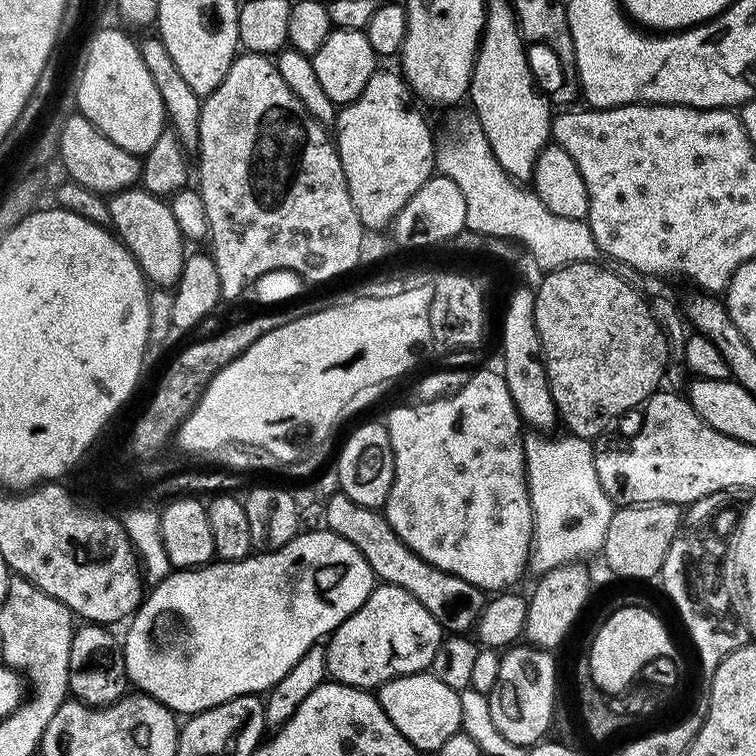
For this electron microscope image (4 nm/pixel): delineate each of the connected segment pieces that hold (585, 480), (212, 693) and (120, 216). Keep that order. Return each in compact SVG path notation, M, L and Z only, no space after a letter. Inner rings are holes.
M528 434L523 437L524 465L528 475L528 492L532 495L534 514L534 534L532 535L532 558L530 561L537 573L543 574L563 564L583 561L584 556L592 556L604 547L606 530L614 511L612 499L602 490L598 482L598 470L594 470L594 448L581 436L563 434L557 440L548 434Z
M327 528L308 532L307 530L302 530L286 546L282 546L276 551L254 552L252 555L247 556L246 559L222 560L206 564L203 568L185 568L183 570L169 571L168 577L159 581L153 587L156 589L149 596L147 593L141 599L140 607L132 613L127 621L128 633L125 636L123 634L122 645L128 683L137 693L162 702L162 706L166 706L170 711L184 718L196 716L202 710L210 710L222 702L230 702L230 698L259 695L268 692L294 668L298 660L304 656L310 647L317 645L320 641L330 636L341 622L345 621L350 614L356 612L365 604L366 598L373 592L377 582L370 564L362 557L361 551L356 546L351 545L350 542L347 542L346 538L334 534ZM199 632L215 632L212 636L213 644L210 654L208 651L203 650L204 642Z
M143 186L123 188L107 197L110 210L110 228L123 242L138 266L144 271L145 280L156 284L175 285L182 274L186 249L180 233L180 220L172 213L167 199L150 194Z

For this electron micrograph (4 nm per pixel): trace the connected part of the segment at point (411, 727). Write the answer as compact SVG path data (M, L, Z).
M431 671L415 672L409 676L395 676L378 689L378 699L386 718L398 726L401 734L421 753L439 753L442 742L450 738L460 727L460 693L455 692Z

